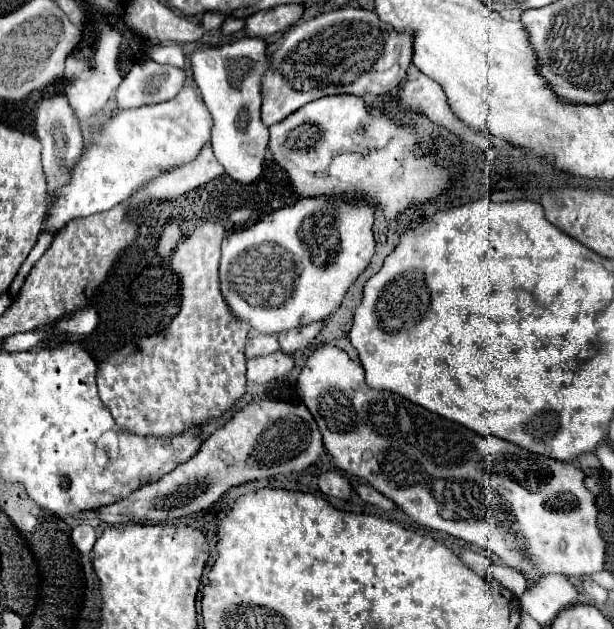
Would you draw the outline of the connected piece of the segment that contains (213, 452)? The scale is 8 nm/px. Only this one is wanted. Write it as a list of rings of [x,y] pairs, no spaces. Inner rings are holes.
[[[270,399],[248,403],[244,409],[236,411],[224,427],[204,441],[196,457],[178,465],[162,479],[136,489],[126,499],[100,509],[98,515],[110,525],[142,521],[174,523],[192,513],[210,509],[232,487],[256,479],[300,473],[308,465],[316,463],[316,457],[322,453],[324,445],[320,441],[320,431],[316,429],[314,417],[308,415],[308,409],[302,403],[292,405]]]

